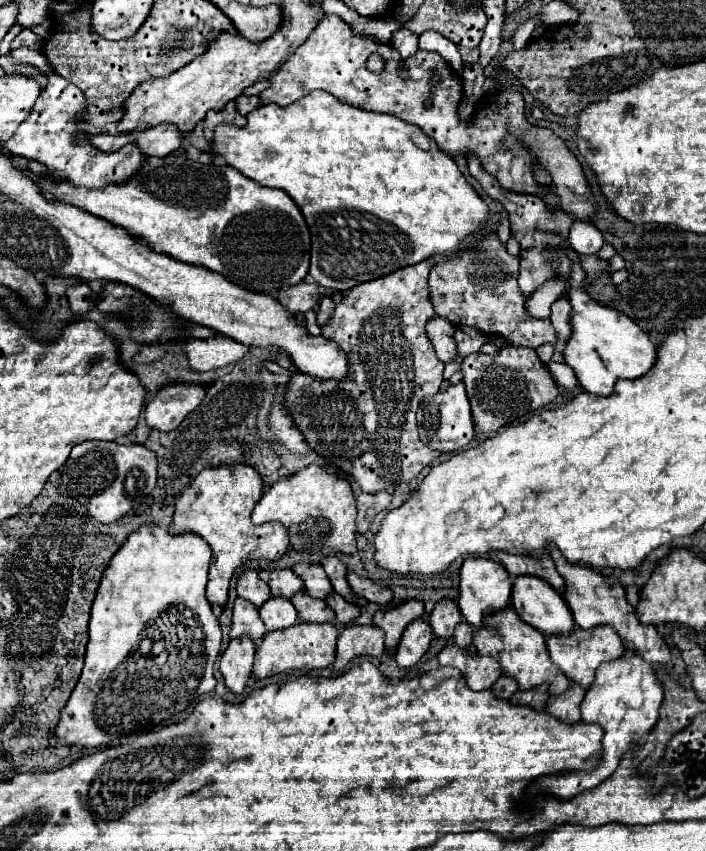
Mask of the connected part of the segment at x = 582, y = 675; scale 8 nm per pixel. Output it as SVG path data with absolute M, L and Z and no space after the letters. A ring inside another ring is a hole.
M575 626L568 635L550 635L547 638L547 648L551 654L551 660L565 672L565 676L573 682L579 682L583 688L589 688L595 678L595 668L599 668L605 660L615 660L623 656L625 646L621 642L621 636L613 626L595 626L591 630L584 630Z

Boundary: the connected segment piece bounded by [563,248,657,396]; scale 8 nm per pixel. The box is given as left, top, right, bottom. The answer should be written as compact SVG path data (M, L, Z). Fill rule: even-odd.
M565 250L569 260L573 260L573 272L571 272L571 288L567 290L571 300L571 336L563 350L563 362L573 368L579 384L585 392L593 392L599 396L609 396L613 392L613 386L617 380L627 378L639 378L647 374L657 356L655 344L649 340L649 336L625 314L611 306L603 306L589 298L589 294L583 288L583 268L581 258L575 250Z

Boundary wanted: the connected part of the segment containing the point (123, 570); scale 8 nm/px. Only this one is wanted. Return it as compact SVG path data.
M143 524L139 530L129 534L127 542L115 552L115 556L111 558L111 562L107 564L107 568L105 568L105 572L101 576L97 596L95 596L93 608L91 608L89 644L87 644L87 654L85 654L85 668L83 668L83 674L81 674L81 678L79 678L67 706L61 712L61 720L59 720L59 726L57 726L57 738L63 738L69 744L83 744L87 748L113 746L113 744L121 742L121 738L161 730L177 714L181 714L187 708L195 706L199 702L199 698L203 698L203 694L215 690L217 680L213 676L213 664L215 664L215 658L217 658L217 654L221 650L221 624L219 624L217 616L213 614L209 600L205 598L209 560L211 560L211 546L205 540L201 540L201 536L197 536L193 532L173 534L167 528L161 528L157 524Z

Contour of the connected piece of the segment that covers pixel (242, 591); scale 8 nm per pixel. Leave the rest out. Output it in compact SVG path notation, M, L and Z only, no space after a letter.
M245 570L241 576L239 576L239 582L237 582L237 596L249 600L251 604L255 604L257 608L271 596L271 590L269 586L265 586L265 582L257 576L255 570Z

